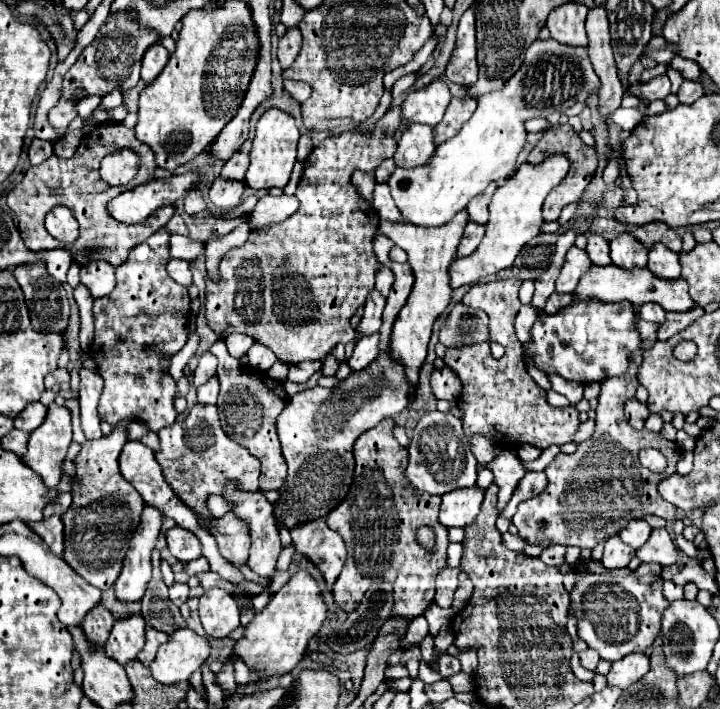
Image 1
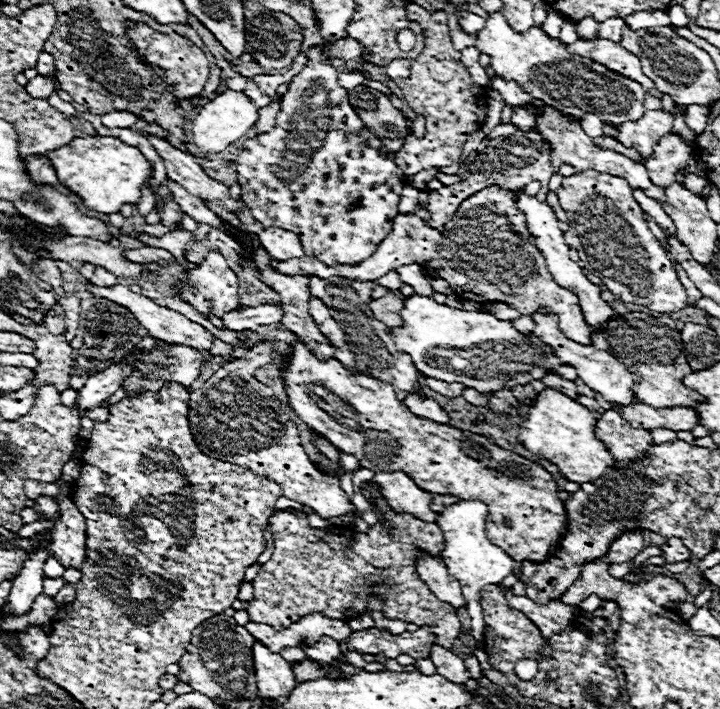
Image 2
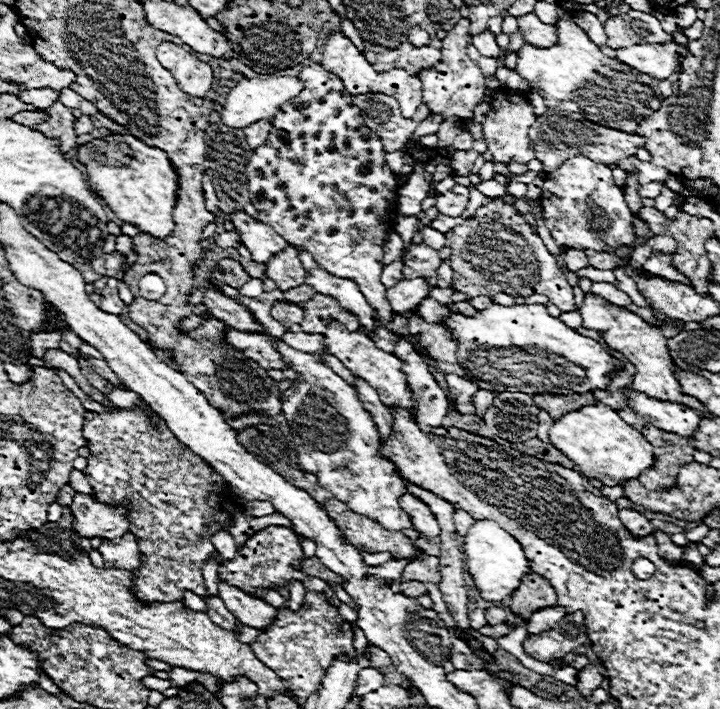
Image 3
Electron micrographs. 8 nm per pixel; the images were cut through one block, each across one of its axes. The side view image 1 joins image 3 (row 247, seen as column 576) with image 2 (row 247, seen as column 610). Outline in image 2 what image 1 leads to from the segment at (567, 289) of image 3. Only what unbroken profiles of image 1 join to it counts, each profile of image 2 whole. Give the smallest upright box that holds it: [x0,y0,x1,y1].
[270,186,590,344]

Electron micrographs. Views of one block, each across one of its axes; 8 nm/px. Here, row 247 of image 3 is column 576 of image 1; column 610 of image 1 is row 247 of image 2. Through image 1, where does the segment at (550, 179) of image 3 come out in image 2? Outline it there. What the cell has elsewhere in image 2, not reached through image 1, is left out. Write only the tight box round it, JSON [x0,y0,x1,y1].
[556,170,686,314]

